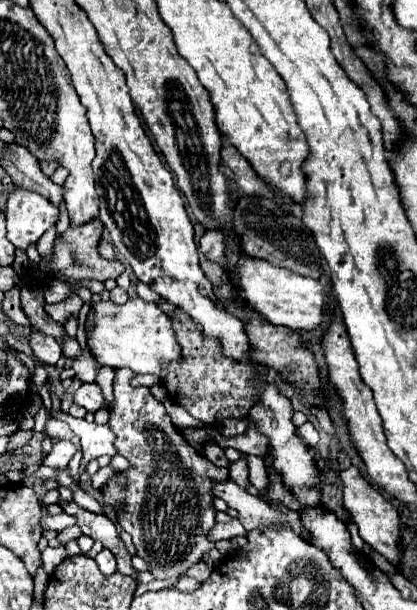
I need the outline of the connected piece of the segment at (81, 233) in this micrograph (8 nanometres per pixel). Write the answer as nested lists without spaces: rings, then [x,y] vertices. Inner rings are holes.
[[[99,220],[87,222],[87,226],[69,228],[59,240],[55,240],[55,256],[53,256],[53,260],[51,262],[43,260],[39,268],[43,270],[45,276],[49,276],[49,272],[53,276],[55,276],[55,272],[61,272],[71,282],[77,282],[77,280],[83,280],[83,278],[105,282],[107,278],[117,278],[125,268],[123,268],[123,264],[119,260],[117,262],[109,262],[109,260],[99,256],[97,246],[99,246],[99,240],[101,240],[101,232],[103,232],[103,224]],[[73,258],[77,258],[77,262],[73,262]]]

